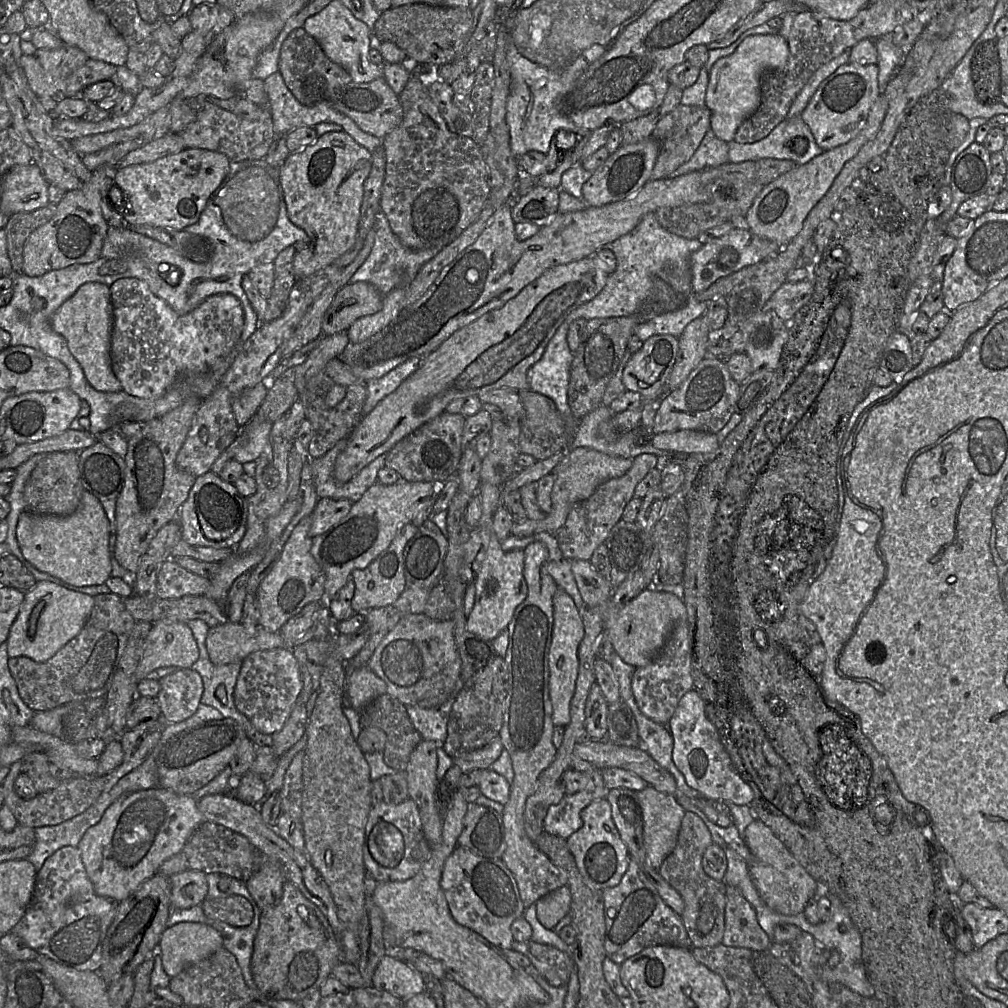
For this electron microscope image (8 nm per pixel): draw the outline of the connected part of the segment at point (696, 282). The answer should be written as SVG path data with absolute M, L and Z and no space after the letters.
M734 228L716 241L703 244L699 250L691 255L692 290L694 293L705 291L719 279L745 267L760 263L776 255L781 249L782 247L776 242L759 237L750 230Z

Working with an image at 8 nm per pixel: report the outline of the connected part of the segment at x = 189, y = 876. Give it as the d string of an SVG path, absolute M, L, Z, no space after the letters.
M188 868L169 877L172 908L184 909L201 905L208 893L206 873Z

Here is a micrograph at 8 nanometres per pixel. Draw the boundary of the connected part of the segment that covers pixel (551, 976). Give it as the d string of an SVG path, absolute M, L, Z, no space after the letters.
M514 941L511 950L526 956L543 978L554 987L567 985L574 969L570 953L534 941Z

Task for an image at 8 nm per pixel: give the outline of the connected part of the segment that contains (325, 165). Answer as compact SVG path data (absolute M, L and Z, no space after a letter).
M345 131L328 132L305 148L290 153L279 166L280 183L289 220L303 229L309 236L309 244L297 252L293 260L294 274L297 280L308 277L330 266L336 259L350 250L356 243L360 221L360 210L364 195L364 183L373 163L372 153L358 144Z

